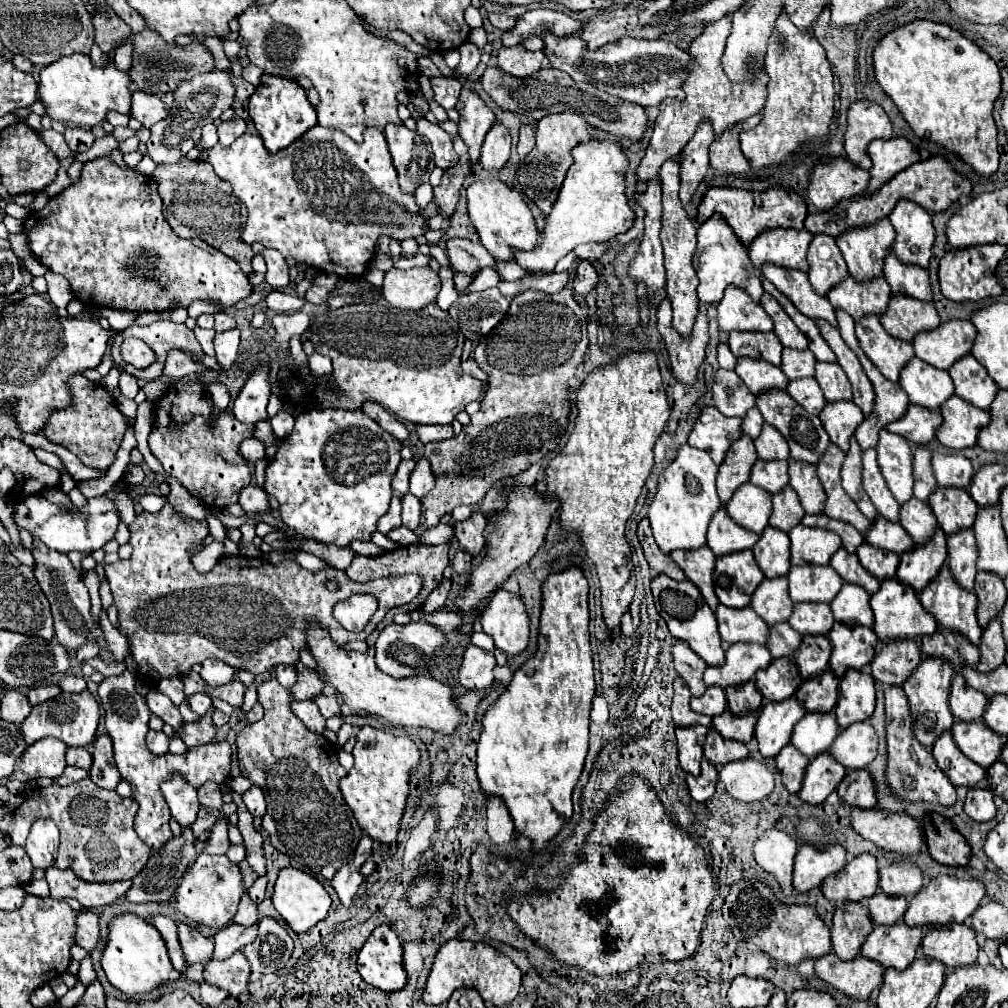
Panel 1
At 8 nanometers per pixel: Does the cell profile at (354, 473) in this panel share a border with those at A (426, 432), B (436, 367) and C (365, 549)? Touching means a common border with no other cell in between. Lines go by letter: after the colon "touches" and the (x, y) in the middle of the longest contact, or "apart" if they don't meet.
A: apart
B: touches (340, 407)
C: touches (359, 540)

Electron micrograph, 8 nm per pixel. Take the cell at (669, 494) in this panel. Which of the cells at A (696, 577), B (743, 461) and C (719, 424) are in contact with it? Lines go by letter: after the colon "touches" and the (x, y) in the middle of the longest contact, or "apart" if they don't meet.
A: touches (689, 550)
B: touches (716, 488)
C: touches (704, 451)

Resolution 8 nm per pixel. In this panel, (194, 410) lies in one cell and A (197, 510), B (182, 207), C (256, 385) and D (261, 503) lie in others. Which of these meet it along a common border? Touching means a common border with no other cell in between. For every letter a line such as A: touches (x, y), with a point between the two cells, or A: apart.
A: touches (188, 490)
B: apart
C: touches (239, 421)
D: touches (241, 491)

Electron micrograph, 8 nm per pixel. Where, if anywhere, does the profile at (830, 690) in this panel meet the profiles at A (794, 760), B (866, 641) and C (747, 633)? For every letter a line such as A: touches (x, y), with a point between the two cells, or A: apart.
A: apart
B: touches (834, 673)
C: apart

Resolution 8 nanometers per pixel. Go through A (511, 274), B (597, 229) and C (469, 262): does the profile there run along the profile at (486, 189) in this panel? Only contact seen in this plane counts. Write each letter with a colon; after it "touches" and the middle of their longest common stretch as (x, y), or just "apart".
A: touches (503, 260)
B: touches (524, 249)
C: touches (486, 249)

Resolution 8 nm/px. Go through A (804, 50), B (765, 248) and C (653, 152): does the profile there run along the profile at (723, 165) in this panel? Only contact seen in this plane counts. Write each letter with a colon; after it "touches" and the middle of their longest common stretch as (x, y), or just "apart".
A: touches (740, 146)
B: apart
C: touches (736, 124)

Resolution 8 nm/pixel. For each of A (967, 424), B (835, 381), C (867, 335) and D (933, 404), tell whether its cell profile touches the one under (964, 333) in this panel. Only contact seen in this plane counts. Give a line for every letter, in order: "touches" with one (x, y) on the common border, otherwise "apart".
A: apart
B: apart
C: touches (913, 349)
D: touches (930, 364)

